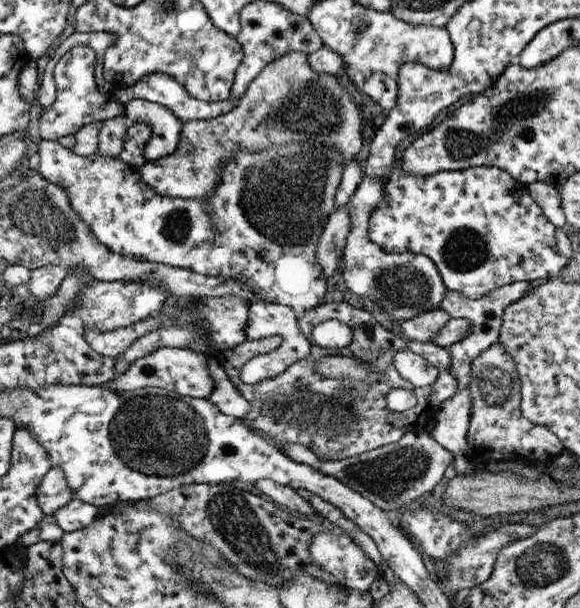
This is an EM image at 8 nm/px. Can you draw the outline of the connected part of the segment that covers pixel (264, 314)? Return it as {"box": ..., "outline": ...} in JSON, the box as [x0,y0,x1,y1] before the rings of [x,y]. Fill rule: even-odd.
{"box":[241,302,312,384],"outline":[[[253,302],[249,306],[249,322],[245,328],[247,340],[264,339],[270,336],[281,336],[282,344],[275,351],[260,355],[259,359],[253,357],[247,359],[241,370],[241,381],[247,384],[255,384],[263,379],[271,378],[281,374],[286,368],[295,361],[311,355],[312,341],[309,340],[299,329],[297,315],[291,307],[283,304],[273,304],[265,302]]]}

